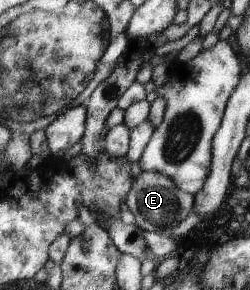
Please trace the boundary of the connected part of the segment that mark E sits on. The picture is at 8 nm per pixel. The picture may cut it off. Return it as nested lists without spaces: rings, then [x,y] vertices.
[[[140,172],[132,177],[132,183],[123,201],[134,216],[135,225],[142,232],[163,232],[182,221],[192,209],[193,195],[180,191],[176,184],[158,172]]]

